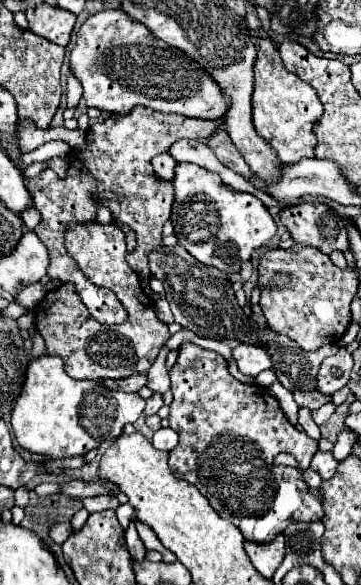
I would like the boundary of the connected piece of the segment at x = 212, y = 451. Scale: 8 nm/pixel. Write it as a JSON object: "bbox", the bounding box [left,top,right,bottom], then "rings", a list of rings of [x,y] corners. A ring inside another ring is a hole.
{"bbox":[169,344,323,542],"rings":[[[183,344],[179,348],[179,358],[169,374],[173,392],[169,428],[179,434],[179,444],[169,452],[169,468],[177,478],[195,484],[197,490],[219,512],[219,516],[233,522],[243,532],[245,540],[251,542],[271,542],[285,530],[287,522],[317,522],[323,518],[321,502],[317,496],[309,494],[301,476],[301,470],[309,468],[309,462],[317,452],[317,442],[287,420],[279,402],[267,388],[235,380],[229,374],[227,362],[221,354],[195,344]],[[281,452],[293,454],[299,468],[275,466],[273,460]]]}

